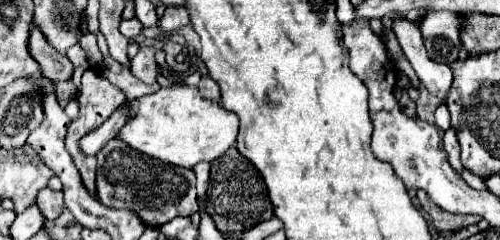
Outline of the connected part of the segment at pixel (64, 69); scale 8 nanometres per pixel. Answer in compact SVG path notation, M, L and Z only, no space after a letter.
M32 28L32 40L28 40L28 44L30 44L30 54L40 62L40 68L44 70L44 78L52 82L72 80L74 64L66 56L62 56L54 46L50 46L50 42L40 30Z

